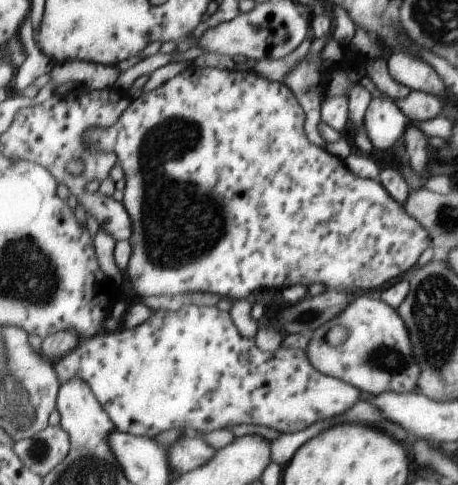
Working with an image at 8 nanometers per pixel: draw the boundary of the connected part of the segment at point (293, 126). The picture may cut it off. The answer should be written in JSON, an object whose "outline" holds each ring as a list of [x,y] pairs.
{"outline":[[[189,64],[184,71],[181,71],[175,78],[166,82],[163,86],[151,92],[142,93],[139,98],[130,104],[130,107],[127,108],[126,112],[121,115],[121,118],[113,126],[107,127],[106,129],[102,129],[101,127],[91,127],[87,129],[84,134],[84,140],[87,145],[92,147],[93,151],[115,151],[118,156],[118,162],[124,170],[126,184],[124,186],[124,196],[121,202],[131,215],[134,224],[134,231],[129,240],[131,246],[133,246],[133,256],[131,256],[131,260],[129,260],[129,266],[124,268],[124,270],[129,274],[129,276],[125,277],[131,278],[133,288],[141,297],[159,296],[159,294],[175,296],[175,294],[187,294],[187,292],[213,292],[221,295],[222,298],[229,299],[229,296],[231,296],[231,302],[234,302],[235,300],[241,300],[241,298],[249,298],[257,288],[260,290],[271,290],[271,288],[273,288],[277,292],[280,292],[283,288],[297,286],[297,284],[303,284],[303,286],[307,288],[311,286],[311,282],[313,282],[313,284],[323,284],[325,290],[353,289],[354,286],[355,288],[379,290],[379,288],[383,288],[387,282],[391,282],[393,278],[397,278],[401,272],[405,274],[405,272],[409,272],[413,266],[417,266],[419,254],[423,254],[425,248],[431,246],[432,237],[428,230],[421,225],[414,216],[411,216],[411,213],[407,212],[407,209],[398,200],[395,200],[394,197],[391,196],[391,193],[381,184],[380,180],[369,180],[355,176],[346,165],[345,160],[331,155],[326,149],[319,148],[309,140],[309,137],[306,135],[306,112],[296,94],[285,83],[262,77],[255,70],[238,71],[236,68],[232,68],[231,70],[219,70],[219,68],[200,68],[199,66]]]}

